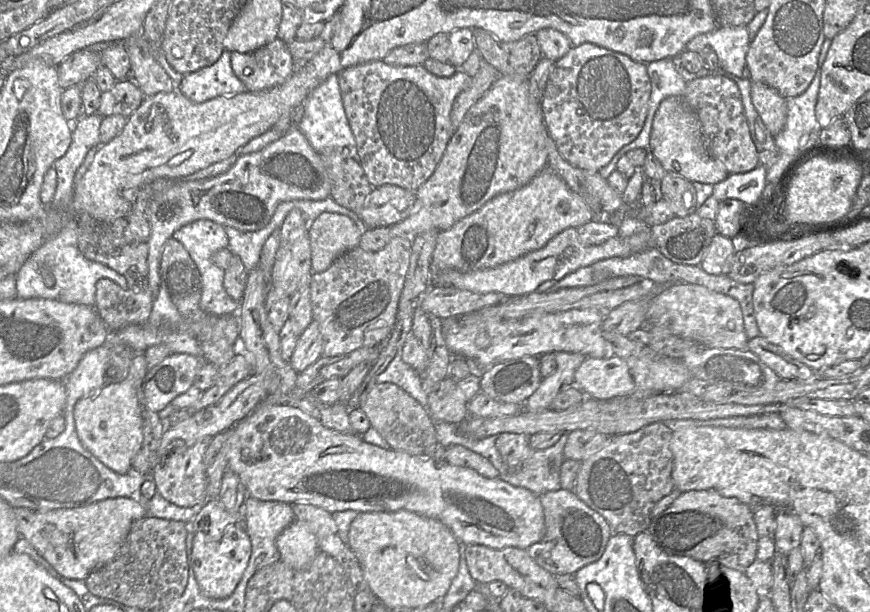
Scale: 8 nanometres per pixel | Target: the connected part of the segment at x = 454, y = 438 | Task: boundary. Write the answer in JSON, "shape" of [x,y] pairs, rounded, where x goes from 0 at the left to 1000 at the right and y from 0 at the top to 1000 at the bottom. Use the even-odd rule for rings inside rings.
{"shape":[[[495,683],[502,719],[514,732],[529,727],[559,748],[574,771],[574,781],[590,794],[601,796],[616,809],[645,799],[644,761],[649,753],[647,742],[653,708],[648,708],[636,729],[625,735],[609,730],[609,712],[605,709],[575,708],[555,717],[544,717],[531,709],[525,693]]]}

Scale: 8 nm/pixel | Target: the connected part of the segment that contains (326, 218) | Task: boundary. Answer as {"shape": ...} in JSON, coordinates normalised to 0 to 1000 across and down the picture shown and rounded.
{"shape":[[[371,346],[355,364],[360,446],[374,443],[394,413],[413,402],[417,381],[400,353]]]}

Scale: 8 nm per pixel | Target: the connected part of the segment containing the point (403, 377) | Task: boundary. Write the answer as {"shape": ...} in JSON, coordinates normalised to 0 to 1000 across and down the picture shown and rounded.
{"shape":[[[462,570],[456,575],[445,601],[433,614],[432,624],[436,627],[448,624],[459,631],[493,675],[492,642],[485,636],[484,611],[463,590]]]}

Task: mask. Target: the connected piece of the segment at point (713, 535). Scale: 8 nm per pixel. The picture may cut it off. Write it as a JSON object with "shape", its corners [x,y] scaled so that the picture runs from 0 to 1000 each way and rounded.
{"shape":[[[821,801],[784,804],[764,835],[749,845],[743,869],[768,907],[792,910],[837,938],[855,941],[869,915],[872,876],[866,833]]]}

